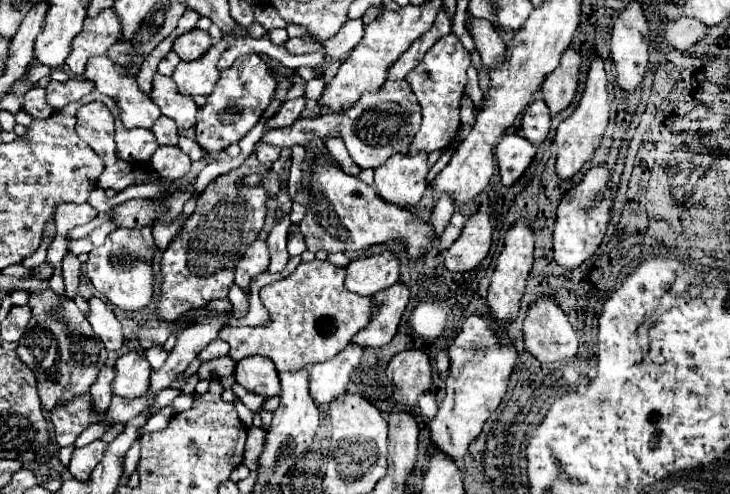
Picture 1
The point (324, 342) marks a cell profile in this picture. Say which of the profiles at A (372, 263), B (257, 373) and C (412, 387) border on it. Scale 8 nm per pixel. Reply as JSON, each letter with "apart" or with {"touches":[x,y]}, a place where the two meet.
{"A":{"touches":[350,290]},"B":{"touches":[264,356]},"C":"apart"}

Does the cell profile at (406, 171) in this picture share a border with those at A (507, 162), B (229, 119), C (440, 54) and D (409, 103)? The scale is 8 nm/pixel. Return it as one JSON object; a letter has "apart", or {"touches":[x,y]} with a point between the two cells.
{"A":"apart","B":"apart","C":{"touches":[417,154]},"D":{"touches":[389,158]}}

